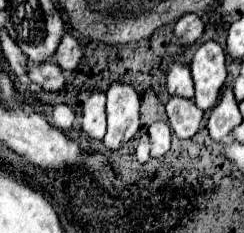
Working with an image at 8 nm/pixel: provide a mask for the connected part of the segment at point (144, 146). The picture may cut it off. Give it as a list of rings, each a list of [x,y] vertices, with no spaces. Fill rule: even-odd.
[[[144,133],[138,141],[138,147],[136,147],[136,159],[140,163],[146,163],[150,159],[150,137]]]

